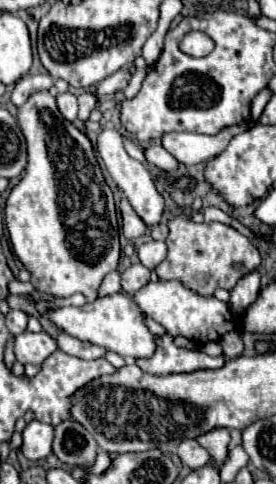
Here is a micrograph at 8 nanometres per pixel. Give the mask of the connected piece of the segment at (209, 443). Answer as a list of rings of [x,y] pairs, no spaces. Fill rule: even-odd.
[[[212,429],[210,433],[202,433],[202,437],[198,437],[196,441],[212,455],[216,465],[226,461],[228,443],[230,443],[230,431],[228,429]]]

